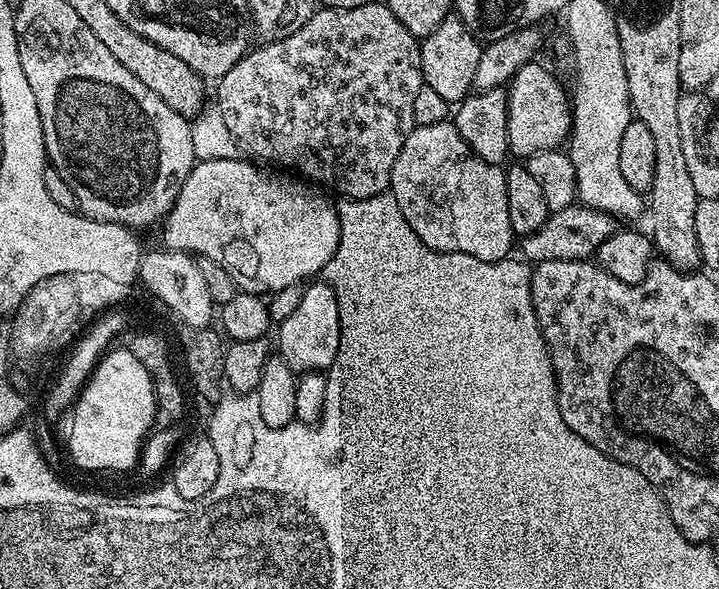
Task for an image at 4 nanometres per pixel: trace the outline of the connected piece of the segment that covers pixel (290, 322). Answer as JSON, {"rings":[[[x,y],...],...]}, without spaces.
{"rings":[[[326,282],[309,283],[300,301],[292,308],[292,313],[280,324],[280,348],[278,354],[293,372],[323,373],[331,368],[340,345],[340,319],[338,318],[338,298],[336,289]]]}

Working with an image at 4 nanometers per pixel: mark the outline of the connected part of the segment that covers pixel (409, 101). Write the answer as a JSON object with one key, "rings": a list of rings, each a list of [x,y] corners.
{"rings":[[[369,2],[366,6],[354,6],[353,8],[320,6],[302,27],[294,30],[294,34],[281,40],[269,40],[261,43],[259,45],[261,48],[253,47],[245,52],[244,57],[225,76],[219,77],[217,84],[220,85],[216,88],[214,107],[222,114],[222,122],[226,122],[230,134],[234,134],[241,149],[249,157],[257,156],[257,158],[252,158],[257,161],[269,160],[270,163],[281,164],[284,168],[293,168],[294,171],[301,172],[301,174],[296,174],[303,177],[305,181],[316,186],[323,186],[325,189],[333,188],[338,194],[337,197],[340,198],[361,200],[378,196],[389,191],[394,170],[394,158],[398,158],[398,150],[402,150],[402,142],[406,142],[406,138],[414,127],[414,98],[421,86],[424,85],[420,45],[421,41],[417,36],[410,34],[410,30],[406,30],[406,26],[402,26],[402,22],[398,22],[398,18],[394,18],[387,3]]]}

